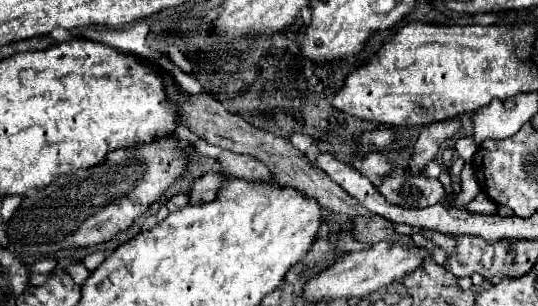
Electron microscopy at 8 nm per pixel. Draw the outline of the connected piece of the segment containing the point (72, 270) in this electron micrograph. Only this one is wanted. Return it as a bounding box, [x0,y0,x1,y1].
[66,264,90,286]

